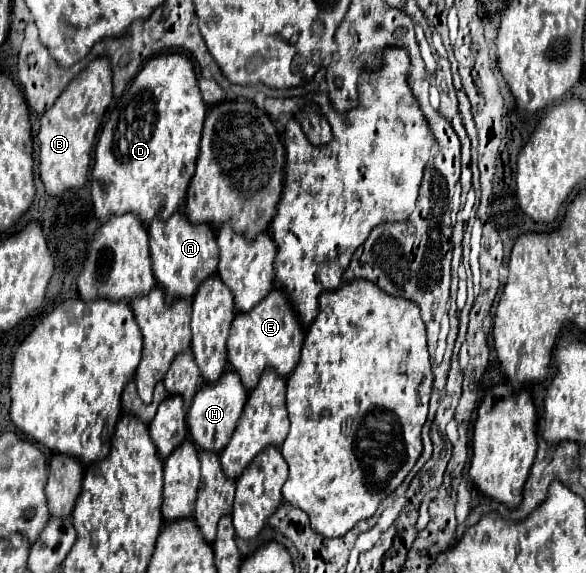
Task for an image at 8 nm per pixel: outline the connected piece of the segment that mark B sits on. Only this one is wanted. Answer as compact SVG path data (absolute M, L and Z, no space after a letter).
M107 58L93 60L41 116L39 132L39 176L49 196L61 196L65 190L83 188L91 166L91 150L97 130L113 98L111 66Z

